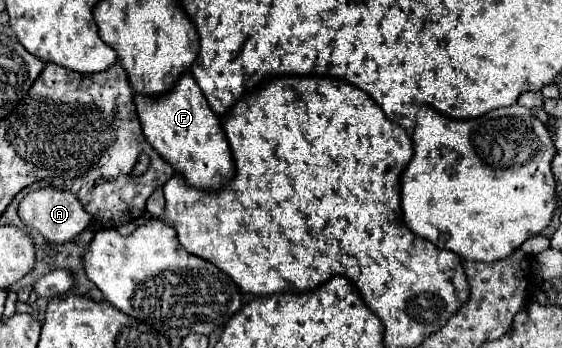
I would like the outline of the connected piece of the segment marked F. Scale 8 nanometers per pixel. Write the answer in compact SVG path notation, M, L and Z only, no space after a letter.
M191 75L181 77L175 93L169 93L169 97L159 97L157 101L141 101L141 97L135 97L135 105L151 147L175 169L175 173L183 175L193 189L215 193L233 179L235 163L223 123L209 109L205 95Z

